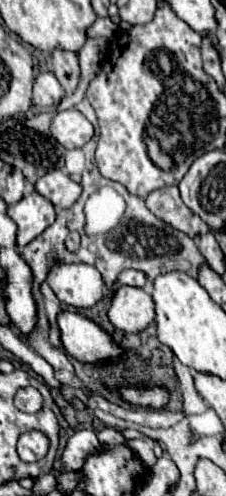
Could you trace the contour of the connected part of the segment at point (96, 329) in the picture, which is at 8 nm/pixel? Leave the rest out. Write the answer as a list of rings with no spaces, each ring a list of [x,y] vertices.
[[[59,313],[57,325],[65,351],[79,361],[99,363],[123,353],[99,325],[95,325],[81,313]]]

